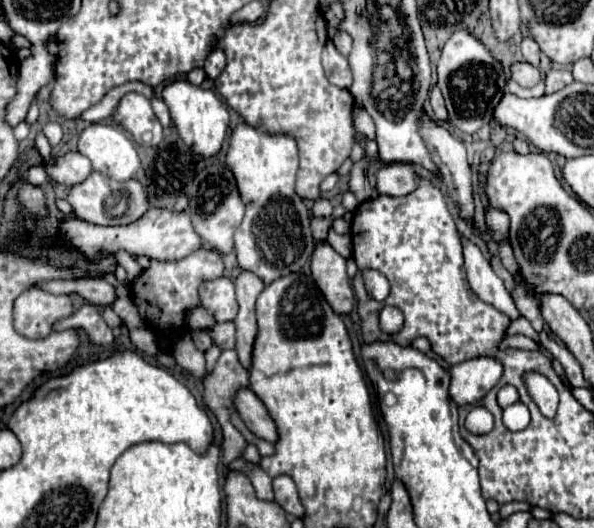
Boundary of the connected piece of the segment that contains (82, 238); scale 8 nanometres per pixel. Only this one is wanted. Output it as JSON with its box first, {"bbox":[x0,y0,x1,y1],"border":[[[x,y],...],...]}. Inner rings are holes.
{"bbox":[61,209,203,261],"border":[[[149,209],[135,223],[123,227],[99,227],[99,225],[85,223],[81,219],[65,219],[61,233],[67,243],[75,245],[87,257],[97,257],[97,255],[125,249],[131,255],[145,255],[157,261],[175,261],[175,259],[183,259],[185,255],[197,251],[203,245],[203,239],[193,231],[189,211],[177,213],[169,209]]]}

